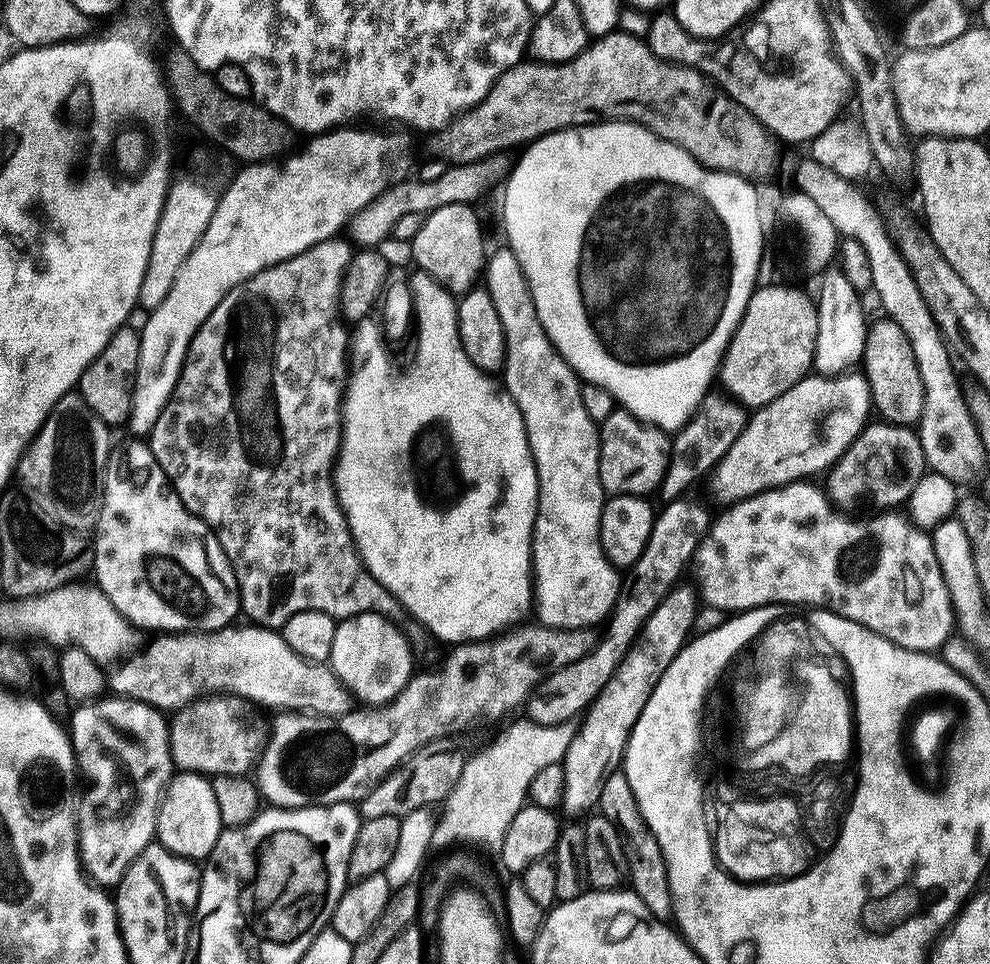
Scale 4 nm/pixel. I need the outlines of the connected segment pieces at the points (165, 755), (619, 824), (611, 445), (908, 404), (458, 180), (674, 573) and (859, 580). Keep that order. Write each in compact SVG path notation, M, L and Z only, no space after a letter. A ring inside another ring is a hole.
M100 698L95 702L84 702L79 705L80 708L72 716L72 728L70 724L70 739L72 741L72 750L76 753L76 762L81 773L92 779L92 785L88 788L88 793L83 793L82 799L78 804L78 843L80 845L80 862L89 877L97 885L115 886L120 883L120 879L126 874L128 867L136 861L142 854L142 850L148 844L153 843L156 835L156 819L160 802L164 799L164 792L168 789L168 783L171 782L174 775L174 765L172 763L172 751L168 741L170 731L169 721L164 721L165 713L159 708L151 708L149 704L143 704L141 700L130 700L127 698Z
M612 770L598 805L599 815L605 816L620 831L624 838L624 853L628 859L628 879L631 891L650 910L655 920L665 922L673 919L672 895L670 894L670 878L666 870L666 858L658 846L658 838L648 829L646 818L642 818L642 810L638 806L638 798L634 798L634 790L630 790L630 782L623 770Z
M617 410L599 425L600 481L605 493L614 496L643 496L655 493L664 481L670 459L670 436L663 428L656 428L639 420L632 412Z
M889 318L881 319L871 321L862 361L862 374L868 379L872 390L872 403L875 411L880 411L884 415L881 417L889 424L919 425L924 406L924 388L914 350L900 326Z
M457 164L445 167L445 172L437 180L416 180L395 185L383 196L363 208L357 216L352 217L350 229L352 228L351 239L360 246L380 246L385 239L389 239L393 226L402 218L402 214L418 212L427 214L438 210L442 206L451 204L472 204L477 198L484 176L479 172L476 164Z
M688 499L669 500L663 505L664 509L661 512L659 509L652 525L652 533L646 542L646 550L642 550L642 558L638 558L638 562L627 569L626 575L623 577L620 596L616 600L616 606L613 608L611 616L606 621L608 629L605 630L604 636L602 632L602 635L596 641L596 645L586 655L574 662L557 667L553 671L556 673L549 680L547 677L537 687L534 695L526 704L526 709L528 708L528 712L526 712L527 719L542 726L554 726L555 724L567 724L575 721L581 713L596 701L596 695L602 690L602 686L606 686L606 682L610 682L610 678L618 670L620 663L623 662L631 650L632 644L638 639L640 632L646 626L650 614L654 614L654 610L662 602L662 598L666 598L668 591L676 587L678 581L683 577L680 575L683 574L684 567L687 564L689 567L690 561L695 557L697 546L700 545L701 540L708 533L710 516L708 518L707 510L698 501Z
M808 482L808 506L792 506L792 510L792 522L776 522L776 538L770 538L770 542L760 542L760 552L746 552L744 560L728 562L722 574L736 576L716 576L712 578L712 582L699 584L699 595L707 607L709 604L720 612L735 614L748 612L751 608L765 608L767 604L812 604L808 606L819 606L821 609L837 612L842 618L866 626L874 634L897 644L899 648L929 654L943 649L944 643L954 632L954 613L952 599L946 590L938 558L934 554L932 538L927 531L917 527L907 515L899 516L899 511L896 510L885 511L884 521L880 525L872 524L867 528L862 521L851 520L848 517L851 515L837 510L825 489L812 482ZM855 544L860 544L860 549L856 552L856 565L849 570L847 576L840 563ZM738 576L744 576L744 586L742 582L734 582L734 578Z

